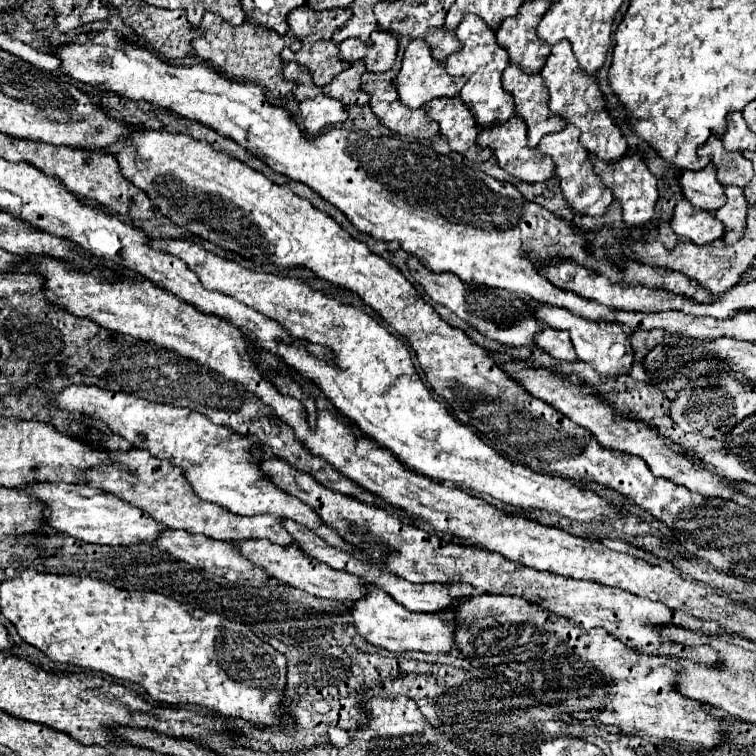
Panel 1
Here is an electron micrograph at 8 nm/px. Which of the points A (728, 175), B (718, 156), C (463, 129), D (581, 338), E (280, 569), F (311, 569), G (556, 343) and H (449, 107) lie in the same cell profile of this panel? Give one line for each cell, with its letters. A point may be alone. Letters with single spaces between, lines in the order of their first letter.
A B
C H
D
E F
G

